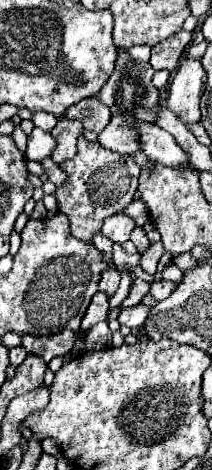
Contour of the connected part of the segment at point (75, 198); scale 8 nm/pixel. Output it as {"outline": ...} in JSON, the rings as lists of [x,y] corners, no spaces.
{"outline":[[[79,137],[77,141],[77,155],[69,161],[63,161],[59,167],[67,173],[67,181],[55,191],[59,213],[69,217],[71,235],[75,239],[91,243],[93,235],[101,231],[103,221],[121,213],[133,201],[141,167],[131,155],[119,155],[115,151],[103,149],[97,141],[91,143],[85,137]]]}

